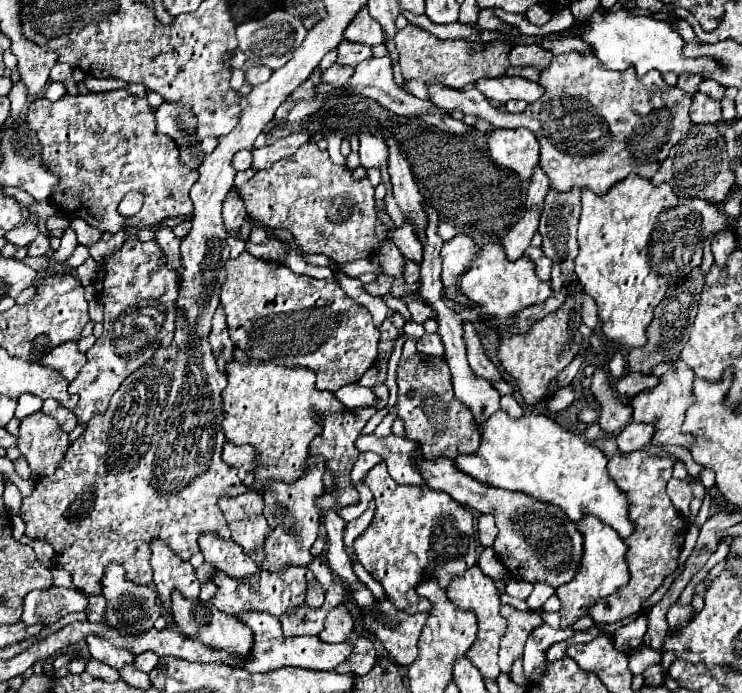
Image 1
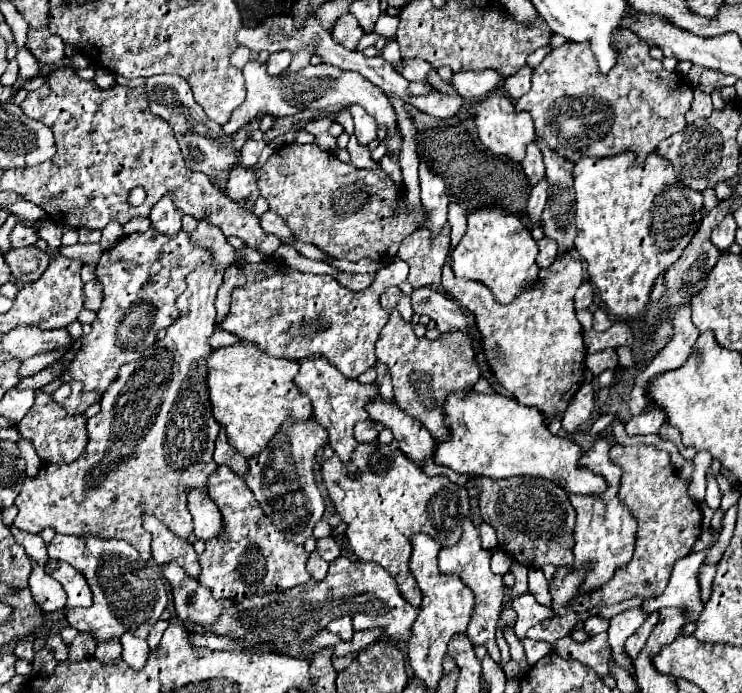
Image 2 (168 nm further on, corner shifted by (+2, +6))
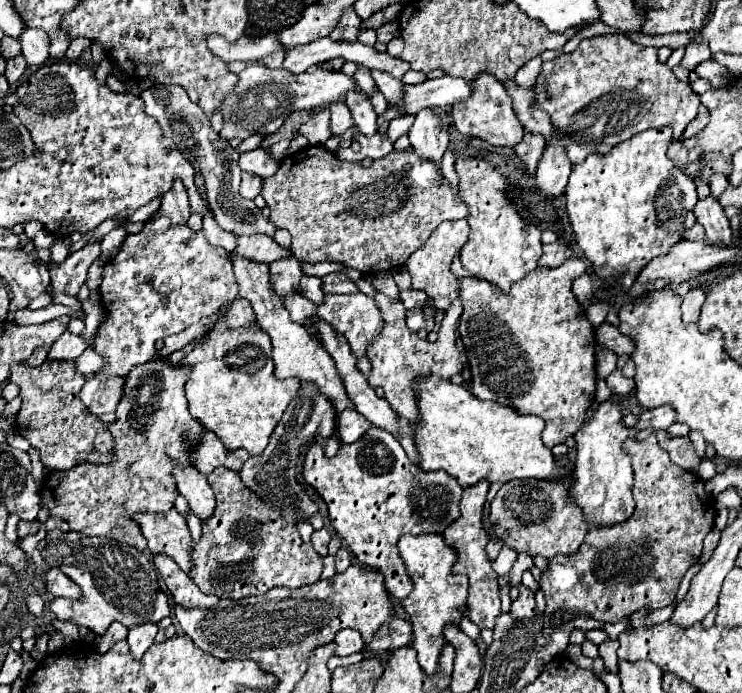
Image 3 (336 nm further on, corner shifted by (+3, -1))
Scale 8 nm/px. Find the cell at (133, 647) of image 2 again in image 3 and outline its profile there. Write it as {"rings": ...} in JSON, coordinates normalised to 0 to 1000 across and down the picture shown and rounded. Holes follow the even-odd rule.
{"rings":[[[198,899],[198,902],[187,902],[187,905],[179,905],[174,908],[174,916],[171,916],[171,928],[174,928],[174,937],[177,937],[177,945],[187,954],[195,939],[201,937],[201,931],[206,928],[206,919],[212,916],[212,902],[206,899]]]}

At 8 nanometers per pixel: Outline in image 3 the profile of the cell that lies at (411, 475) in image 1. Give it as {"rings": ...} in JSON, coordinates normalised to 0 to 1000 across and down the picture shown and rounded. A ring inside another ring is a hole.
{"rings":[[[465,590],[457,599],[457,605],[454,605],[454,625],[457,625],[460,639],[478,639],[478,636],[484,636],[484,631],[489,628],[487,625],[487,610],[489,608],[492,608],[489,599],[484,599],[476,590]]]}

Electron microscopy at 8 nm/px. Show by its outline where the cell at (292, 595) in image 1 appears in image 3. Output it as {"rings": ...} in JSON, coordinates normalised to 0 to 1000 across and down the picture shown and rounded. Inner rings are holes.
{"rings":[[[292,674],[287,683],[279,685],[279,694],[290,709],[292,732],[287,746],[282,746],[274,755],[274,775],[260,789],[260,821],[255,827],[255,833],[265,841],[265,847],[274,856],[290,859],[295,864],[306,861],[306,864],[322,867],[327,861],[354,859],[368,847],[408,847],[430,835],[435,821],[435,810],[430,798],[425,798],[419,786],[411,786],[406,781],[395,752],[381,749],[376,737],[357,732],[357,726],[341,709],[330,706],[322,691],[322,683],[309,680],[303,674]]]}

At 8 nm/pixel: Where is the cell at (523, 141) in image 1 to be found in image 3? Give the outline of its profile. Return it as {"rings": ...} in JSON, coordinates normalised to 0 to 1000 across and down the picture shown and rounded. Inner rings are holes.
{"rings":[[[656,105],[643,108],[635,117],[635,126],[637,126],[635,140],[624,149],[611,152],[611,160],[608,160],[608,169],[611,169],[611,177],[613,177],[616,189],[629,195],[629,198],[646,198],[664,212],[691,215],[699,203],[705,203],[708,183],[699,177],[699,172],[694,166],[694,157],[689,152],[689,140],[683,137],[681,126],[667,111],[662,111]]]}

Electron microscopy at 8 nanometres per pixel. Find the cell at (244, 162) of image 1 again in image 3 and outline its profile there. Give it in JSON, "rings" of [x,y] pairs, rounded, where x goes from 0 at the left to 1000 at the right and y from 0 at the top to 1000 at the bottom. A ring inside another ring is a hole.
{"rings":[[[341,215],[341,218],[325,221],[322,241],[333,250],[341,250],[341,253],[349,253],[349,255],[357,258],[357,255],[365,255],[373,247],[376,235],[368,232],[357,215]]]}

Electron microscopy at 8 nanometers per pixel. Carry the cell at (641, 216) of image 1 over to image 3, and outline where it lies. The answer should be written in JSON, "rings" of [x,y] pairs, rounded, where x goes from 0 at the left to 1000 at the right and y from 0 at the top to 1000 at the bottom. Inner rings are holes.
{"rings":[[[904,183],[867,189],[848,203],[840,203],[818,224],[794,224],[783,238],[772,241],[767,264],[761,270],[764,310],[786,368],[799,380],[802,397],[823,417],[848,417],[867,382],[880,371],[902,362],[907,351],[918,345],[912,328],[934,328],[937,319],[937,264],[918,250],[918,244],[899,229],[899,212],[904,206]]]}

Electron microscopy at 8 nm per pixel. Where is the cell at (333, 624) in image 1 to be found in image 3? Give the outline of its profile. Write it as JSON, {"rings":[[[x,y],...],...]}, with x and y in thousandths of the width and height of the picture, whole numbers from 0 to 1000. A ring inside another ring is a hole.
{"rings":[[[460,908],[451,916],[451,928],[454,928],[451,945],[473,945],[489,937],[489,922],[484,919],[484,911],[478,908]]]}

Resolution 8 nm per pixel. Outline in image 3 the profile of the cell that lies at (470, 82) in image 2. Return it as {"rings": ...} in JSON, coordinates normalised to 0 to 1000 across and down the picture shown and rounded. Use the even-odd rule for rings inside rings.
{"rings":[[[597,108],[592,114],[575,114],[567,123],[546,123],[546,140],[540,149],[535,149],[546,163],[565,163],[567,157],[575,154],[608,154],[619,146],[627,146],[629,140],[635,140],[635,123],[627,114],[619,111],[608,111],[608,108]]]}

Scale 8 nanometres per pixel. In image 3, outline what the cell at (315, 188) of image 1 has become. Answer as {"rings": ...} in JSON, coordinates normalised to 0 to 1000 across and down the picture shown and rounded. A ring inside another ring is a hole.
{"rings":[[[551,212],[549,218],[527,218],[522,227],[511,229],[511,232],[503,232],[503,238],[497,244],[489,244],[484,235],[470,235],[470,232],[457,232],[446,218],[438,218],[438,215],[419,215],[416,221],[400,221],[400,224],[392,224],[387,229],[379,232],[376,244],[371,253],[354,258],[354,273],[352,273],[352,281],[354,287],[360,290],[360,299],[365,302],[365,319],[376,328],[376,330],[387,330],[395,342],[395,354],[392,354],[392,362],[395,368],[403,374],[403,377],[414,377],[414,380],[427,380],[427,377],[454,377],[454,380],[462,380],[468,385],[476,385],[487,394],[511,394],[511,391],[527,391],[532,385],[540,385],[551,368],[567,356],[578,339],[597,322],[597,319],[605,319],[605,316],[624,316],[629,313],[629,296],[624,296],[621,284],[613,281],[605,270],[602,261],[592,264],[597,255],[589,250],[589,241],[581,235],[581,232],[573,232],[573,229],[565,229],[559,224],[559,218]]]}

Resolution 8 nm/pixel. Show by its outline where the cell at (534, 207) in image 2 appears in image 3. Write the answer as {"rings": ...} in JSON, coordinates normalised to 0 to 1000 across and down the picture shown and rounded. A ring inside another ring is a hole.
{"rings":[[[745,189],[745,201],[740,206],[740,212],[735,215],[726,241],[724,241],[724,270],[726,276],[745,281],[745,278],[759,278],[764,258],[770,253],[772,238],[767,235],[759,212],[756,212],[756,195]]]}

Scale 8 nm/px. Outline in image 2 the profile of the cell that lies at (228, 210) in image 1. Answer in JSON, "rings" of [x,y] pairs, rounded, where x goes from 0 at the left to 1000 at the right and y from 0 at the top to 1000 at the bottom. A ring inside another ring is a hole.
{"rings":[[[321,240],[318,245],[313,245],[313,257],[307,260],[307,283],[321,289],[321,286],[334,286],[342,274],[348,271],[345,263],[345,251],[337,242]]]}

